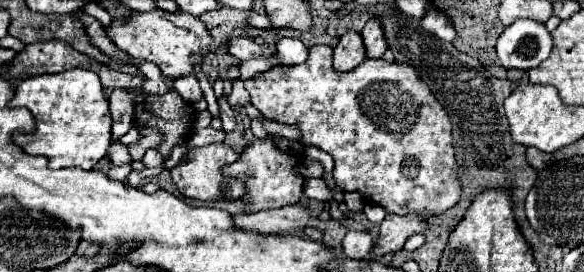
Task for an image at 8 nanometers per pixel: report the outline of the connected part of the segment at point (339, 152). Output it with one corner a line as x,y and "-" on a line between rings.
315,45
309,49
305,63
293,67
277,65
247,79
245,89
251,95
251,103
265,117
297,125
303,135
303,145
315,145
335,159
335,181
343,191
359,191
367,203
379,203
387,213
397,215
423,213
425,217
433,217
459,201
461,181
449,115
407,63
367,59
353,71
341,73
333,69
333,49
329,45

